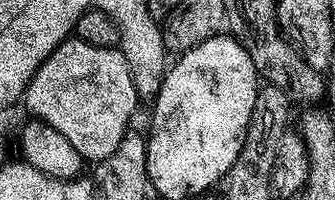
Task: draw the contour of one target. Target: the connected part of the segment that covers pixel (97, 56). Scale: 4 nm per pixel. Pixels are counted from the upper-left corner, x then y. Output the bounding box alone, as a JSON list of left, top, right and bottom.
[25,35,141,163]

